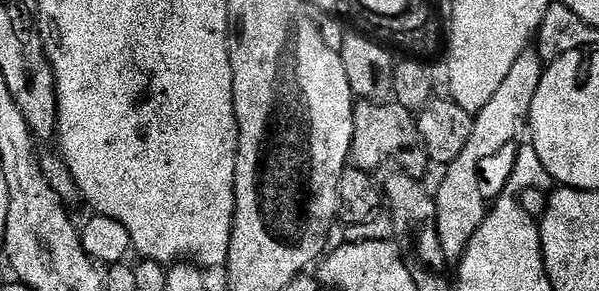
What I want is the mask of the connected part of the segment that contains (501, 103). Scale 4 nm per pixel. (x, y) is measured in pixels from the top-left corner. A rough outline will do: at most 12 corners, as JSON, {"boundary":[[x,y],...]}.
{"boundary":[[527,48],[474,115],[434,203],[461,262],[492,198],[489,166],[523,137],[544,63]]}

